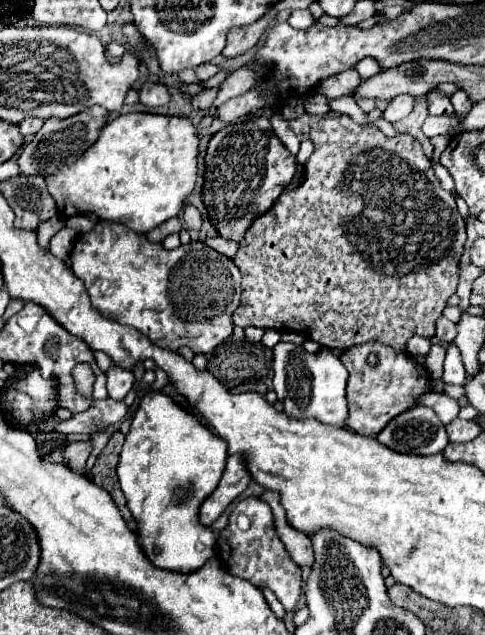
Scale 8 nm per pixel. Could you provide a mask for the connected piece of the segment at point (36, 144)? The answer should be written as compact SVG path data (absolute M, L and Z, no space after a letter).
M90 106L84 112L66 118L66 120L46 120L44 126L40 128L40 132L24 144L24 150L18 158L18 168L22 176L34 176L34 174L54 174L58 172L62 166L74 164L78 158L82 158L82 154L98 140L98 130L102 130L108 122L108 110L104 110L102 106Z

